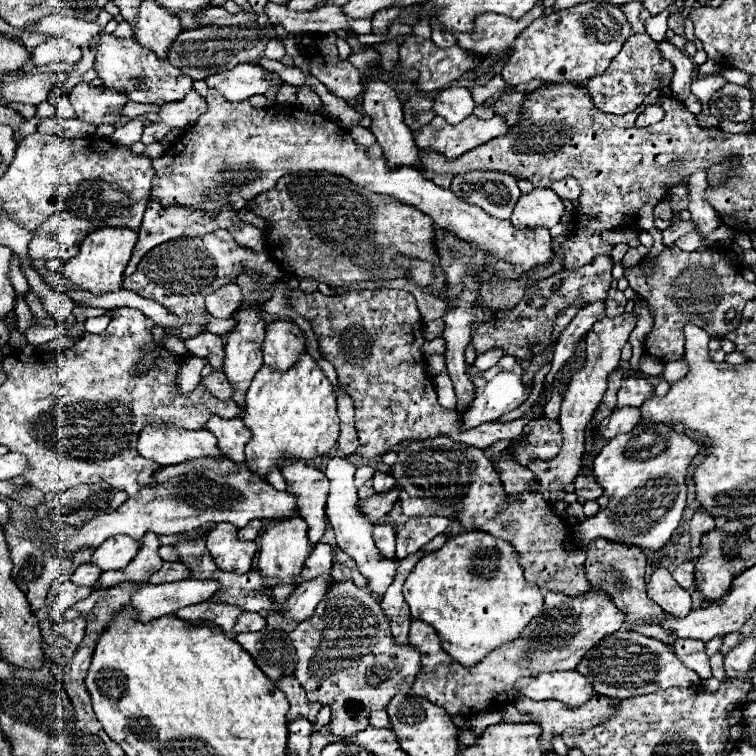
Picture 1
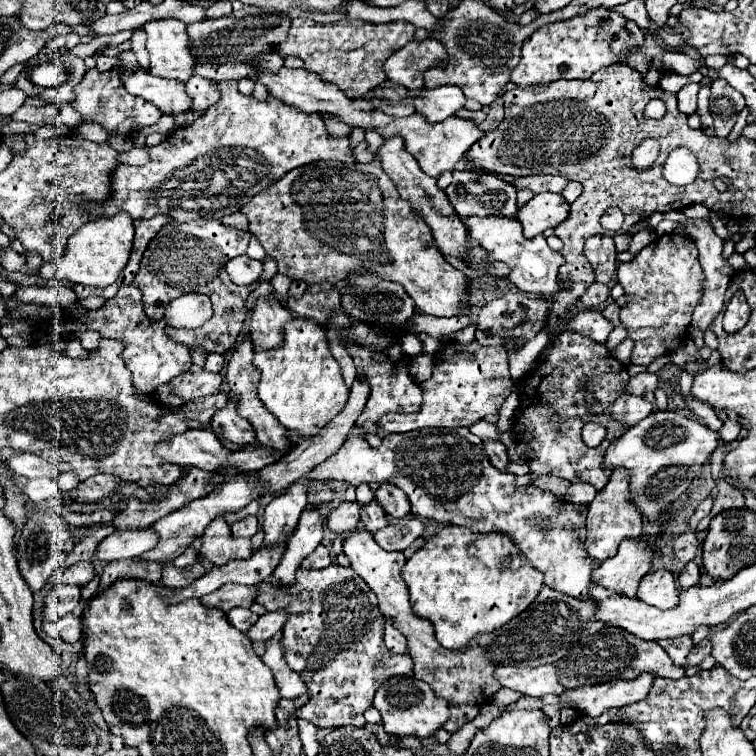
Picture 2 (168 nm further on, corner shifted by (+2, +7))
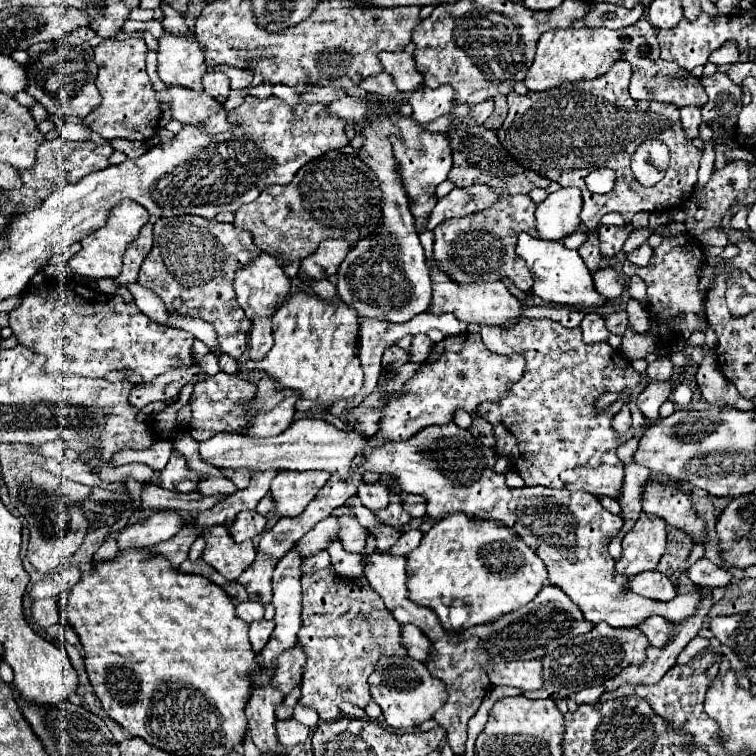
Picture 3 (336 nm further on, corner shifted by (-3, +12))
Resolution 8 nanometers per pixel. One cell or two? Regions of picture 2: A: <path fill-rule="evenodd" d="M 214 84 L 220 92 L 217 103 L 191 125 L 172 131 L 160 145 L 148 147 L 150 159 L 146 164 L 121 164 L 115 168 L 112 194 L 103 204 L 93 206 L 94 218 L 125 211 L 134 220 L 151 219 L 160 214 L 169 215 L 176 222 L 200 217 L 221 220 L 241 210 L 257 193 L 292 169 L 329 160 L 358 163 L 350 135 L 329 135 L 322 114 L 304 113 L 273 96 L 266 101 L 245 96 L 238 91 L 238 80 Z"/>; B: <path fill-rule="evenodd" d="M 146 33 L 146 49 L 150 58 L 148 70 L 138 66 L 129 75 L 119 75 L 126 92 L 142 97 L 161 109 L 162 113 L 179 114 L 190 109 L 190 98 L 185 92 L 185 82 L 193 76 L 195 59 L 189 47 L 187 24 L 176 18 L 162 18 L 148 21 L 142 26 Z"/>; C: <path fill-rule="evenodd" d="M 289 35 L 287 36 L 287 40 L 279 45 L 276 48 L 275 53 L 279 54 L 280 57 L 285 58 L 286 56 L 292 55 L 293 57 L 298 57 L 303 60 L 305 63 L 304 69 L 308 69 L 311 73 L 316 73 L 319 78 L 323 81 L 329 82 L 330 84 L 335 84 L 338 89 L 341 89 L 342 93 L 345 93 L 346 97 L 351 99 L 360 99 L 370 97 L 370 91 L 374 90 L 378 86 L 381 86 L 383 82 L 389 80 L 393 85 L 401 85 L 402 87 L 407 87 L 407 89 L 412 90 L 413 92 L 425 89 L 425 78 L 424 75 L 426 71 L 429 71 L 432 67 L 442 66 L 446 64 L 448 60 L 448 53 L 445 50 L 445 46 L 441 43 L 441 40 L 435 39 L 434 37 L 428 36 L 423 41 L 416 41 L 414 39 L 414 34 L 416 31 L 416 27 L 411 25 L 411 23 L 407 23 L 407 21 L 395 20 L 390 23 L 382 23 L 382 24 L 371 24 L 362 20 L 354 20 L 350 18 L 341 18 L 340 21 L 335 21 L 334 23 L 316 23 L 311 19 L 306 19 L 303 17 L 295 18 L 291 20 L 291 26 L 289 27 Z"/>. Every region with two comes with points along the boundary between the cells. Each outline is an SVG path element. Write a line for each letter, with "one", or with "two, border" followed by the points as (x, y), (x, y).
A: one
B: two, border (147, 70), (159, 76), (174, 78), (184, 82)
C: two, border (413, 39), (402, 45), (383, 64), (383, 70), (387, 79)

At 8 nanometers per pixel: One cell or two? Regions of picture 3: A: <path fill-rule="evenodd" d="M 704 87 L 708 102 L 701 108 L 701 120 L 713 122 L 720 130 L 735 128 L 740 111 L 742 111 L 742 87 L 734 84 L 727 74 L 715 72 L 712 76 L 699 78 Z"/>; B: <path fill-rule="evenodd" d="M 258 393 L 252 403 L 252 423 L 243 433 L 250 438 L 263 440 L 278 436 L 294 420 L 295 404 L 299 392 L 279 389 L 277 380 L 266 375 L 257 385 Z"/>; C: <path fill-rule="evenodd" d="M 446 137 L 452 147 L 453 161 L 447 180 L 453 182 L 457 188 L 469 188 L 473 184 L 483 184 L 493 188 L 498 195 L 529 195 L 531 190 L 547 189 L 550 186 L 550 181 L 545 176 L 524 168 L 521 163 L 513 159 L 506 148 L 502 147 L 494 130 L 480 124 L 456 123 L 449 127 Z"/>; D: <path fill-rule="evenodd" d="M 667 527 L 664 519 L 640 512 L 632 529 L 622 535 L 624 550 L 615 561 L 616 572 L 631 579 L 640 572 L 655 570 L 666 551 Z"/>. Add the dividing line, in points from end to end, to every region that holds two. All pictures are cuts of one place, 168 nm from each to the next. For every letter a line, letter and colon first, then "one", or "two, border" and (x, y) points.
A: one
B: one
C: one
D: one

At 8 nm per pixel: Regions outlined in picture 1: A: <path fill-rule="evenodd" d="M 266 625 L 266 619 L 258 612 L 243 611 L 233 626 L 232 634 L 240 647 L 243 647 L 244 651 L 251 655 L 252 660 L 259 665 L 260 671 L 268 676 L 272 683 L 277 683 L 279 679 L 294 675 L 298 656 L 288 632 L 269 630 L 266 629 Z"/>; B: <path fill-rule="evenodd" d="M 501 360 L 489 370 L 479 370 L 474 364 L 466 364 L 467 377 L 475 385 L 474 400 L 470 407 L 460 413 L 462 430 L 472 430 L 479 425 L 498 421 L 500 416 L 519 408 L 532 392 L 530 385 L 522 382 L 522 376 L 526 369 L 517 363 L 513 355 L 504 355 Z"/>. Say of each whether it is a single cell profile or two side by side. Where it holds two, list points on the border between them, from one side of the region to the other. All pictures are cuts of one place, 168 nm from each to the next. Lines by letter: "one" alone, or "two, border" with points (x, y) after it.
A: two, border (265, 629), (246, 631), (233, 635)
B: one

